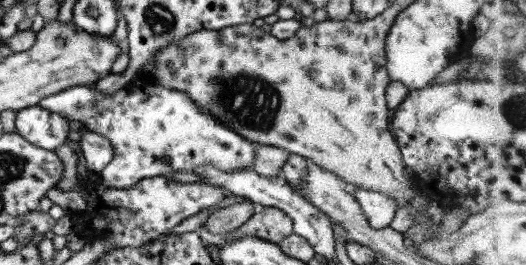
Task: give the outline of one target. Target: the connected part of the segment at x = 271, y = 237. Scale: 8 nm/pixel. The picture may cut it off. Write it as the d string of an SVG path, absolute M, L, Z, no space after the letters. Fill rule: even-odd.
M273 207L259 208L240 228L231 232L212 235L203 230L199 236L206 245L220 245L234 238L250 236L279 243L293 233L293 222L282 210Z

